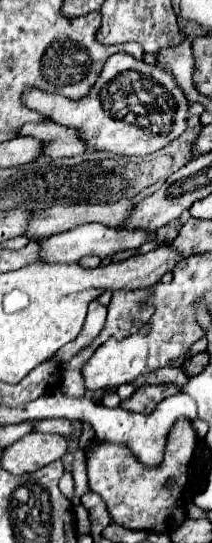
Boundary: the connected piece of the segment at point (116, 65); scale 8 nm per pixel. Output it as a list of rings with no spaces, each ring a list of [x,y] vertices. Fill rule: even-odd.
[[[115,53],[107,59],[89,95],[79,101],[45,93],[41,89],[25,91],[23,101],[51,121],[75,127],[91,147],[135,157],[151,155],[175,141],[185,131],[189,117],[189,101],[179,89],[173,73],[157,65],[139,63],[125,53]]]

